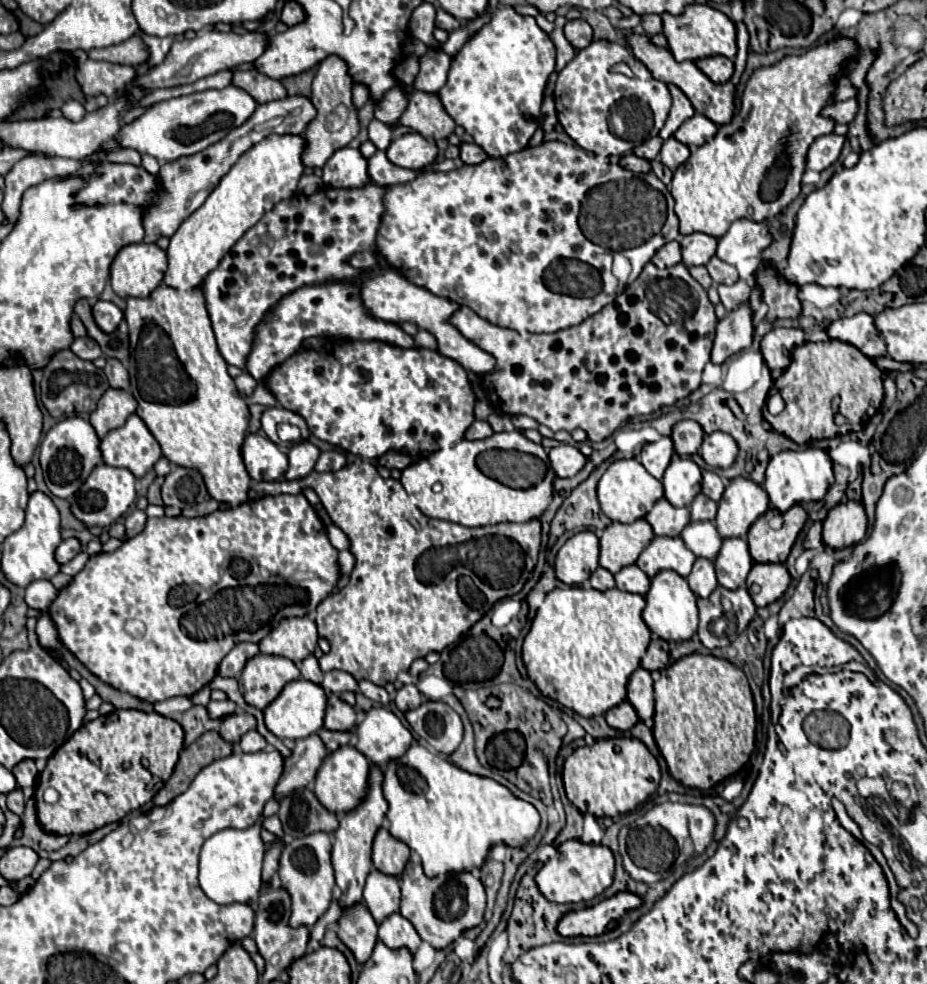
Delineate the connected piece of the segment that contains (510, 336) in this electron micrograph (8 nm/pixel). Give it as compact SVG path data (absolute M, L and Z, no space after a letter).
M652 262L644 266L642 274L632 284L628 284L626 290L612 304L608 304L594 316L588 316L582 324L558 330L554 334L518 334L510 328L490 324L468 306L462 306L450 322L472 344L494 356L494 372L486 374L480 382L498 414L524 414L554 432L570 432L574 428L582 428L588 434L588 440L600 442L608 438L624 420L656 412L662 406L672 406L676 400L686 398L700 386L700 374L710 360L714 326L718 318L706 290L688 274L688 268L682 264L678 266L678 272L682 274L680 280L682 286L686 286L686 296L676 300L682 306L682 318L674 322L664 322L650 310L646 288L648 282L658 278L658 268Z

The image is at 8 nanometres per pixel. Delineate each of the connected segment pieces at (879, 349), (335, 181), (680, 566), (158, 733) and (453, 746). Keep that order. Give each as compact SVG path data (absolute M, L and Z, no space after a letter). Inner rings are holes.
M854 314L850 318L838 318L826 328L828 338L856 346L864 356L878 358L886 356L886 342L874 328L874 318L870 314Z
M340 148L324 166L324 184L332 188L364 188L370 184L368 160L360 150Z
M656 536L638 556L636 566L642 568L650 578L660 570L674 570L680 576L688 576L696 556L688 550L680 536Z
M114 710L110 716L100 716L82 724L82 728L50 756L46 768L38 776L34 800L40 828L46 834L82 836L110 822L120 822L126 810L140 810L172 774L182 742L184 732L180 724L156 712ZM50 786L60 794L56 804L46 804L42 800L44 790Z
M422 702L416 710L406 712L412 730L434 750L452 756L462 742L462 720L444 702Z

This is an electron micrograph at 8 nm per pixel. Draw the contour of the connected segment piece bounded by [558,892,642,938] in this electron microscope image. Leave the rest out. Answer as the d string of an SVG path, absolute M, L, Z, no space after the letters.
M620 892L608 900L602 900L590 908L568 912L558 922L558 934L564 938L574 936L600 936L608 930L608 926L620 920L626 910L634 910L642 904L642 900L630 892Z

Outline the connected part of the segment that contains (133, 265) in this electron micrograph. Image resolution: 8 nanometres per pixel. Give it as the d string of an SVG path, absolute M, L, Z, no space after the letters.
M148 242L128 244L116 254L110 266L110 282L120 298L144 298L162 282L164 270L166 252L162 248Z

